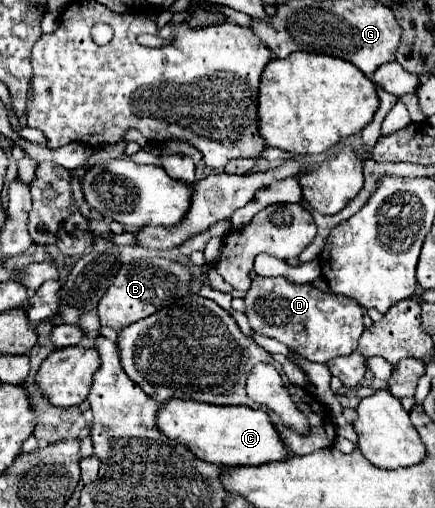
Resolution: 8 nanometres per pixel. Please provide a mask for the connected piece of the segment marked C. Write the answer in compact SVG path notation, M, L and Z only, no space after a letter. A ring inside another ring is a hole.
M170 399L164 407L158 409L158 413L156 413L156 427L158 427L158 429L162 431L162 435L166 435L168 439L180 441L182 445L186 445L198 459L208 461L208 463L214 463L214 465L258 465L258 463L272 463L272 461L284 459L284 457L288 455L288 449L286 449L286 445L278 439L278 433L276 433L274 425L270 423L268 415L266 415L264 411L260 411L260 409L250 409L250 407L242 407L242 405L226 405L226 407L222 407L222 405L208 405L208 403L198 403L198 401L186 401L186 403L182 403L182 399Z

